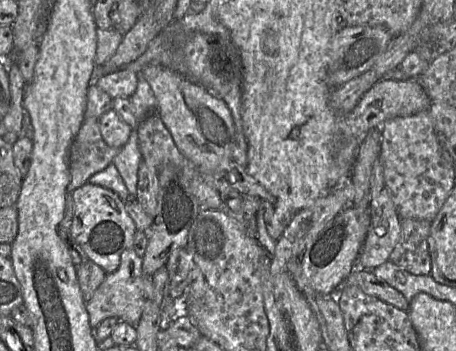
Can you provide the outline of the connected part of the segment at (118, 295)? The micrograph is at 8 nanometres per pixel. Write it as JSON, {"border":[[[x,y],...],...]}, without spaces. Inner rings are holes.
{"border":[[[133,247],[125,249],[120,258],[116,271],[107,273],[101,285],[96,289],[91,299],[86,303],[89,323],[93,330],[105,318],[115,317],[136,325],[139,321],[146,302],[151,299],[153,283],[151,277],[142,272],[142,258],[136,254]]]}

